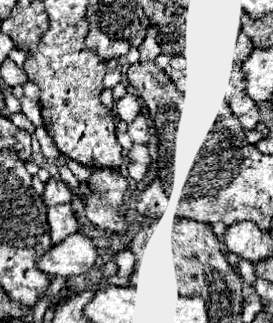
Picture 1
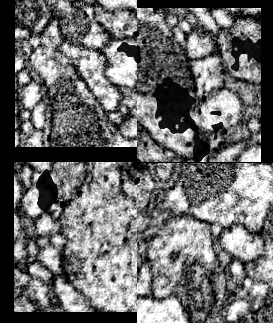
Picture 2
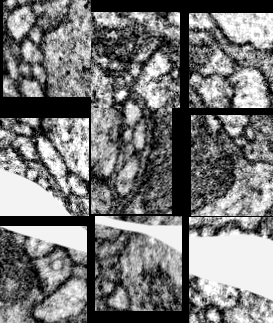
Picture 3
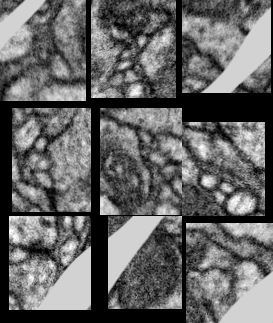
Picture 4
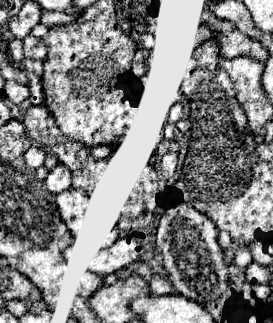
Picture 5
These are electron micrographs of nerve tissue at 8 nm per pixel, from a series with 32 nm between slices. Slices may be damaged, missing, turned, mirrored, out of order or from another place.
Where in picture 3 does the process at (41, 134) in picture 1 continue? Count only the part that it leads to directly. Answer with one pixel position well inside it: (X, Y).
(51, 158)

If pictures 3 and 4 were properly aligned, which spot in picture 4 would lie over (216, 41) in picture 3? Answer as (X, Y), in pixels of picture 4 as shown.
(213, 236)

